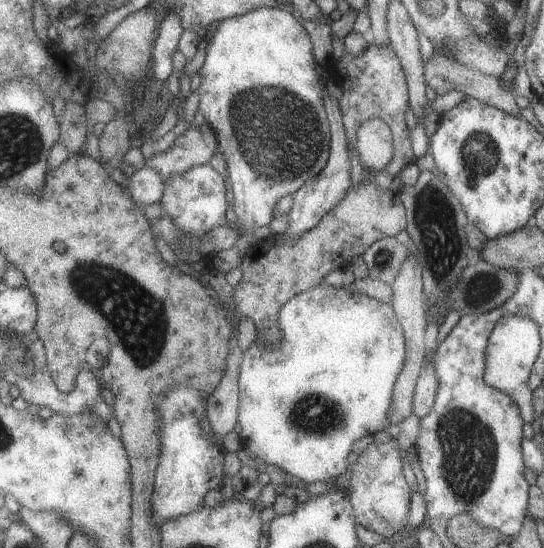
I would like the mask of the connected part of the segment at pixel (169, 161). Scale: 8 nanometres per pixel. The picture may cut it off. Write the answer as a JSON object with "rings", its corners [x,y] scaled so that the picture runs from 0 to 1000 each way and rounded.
{"rings":[[[377,223],[329,246],[316,268],[285,279],[267,292],[267,299],[307,332],[314,323],[340,318],[360,303],[381,301],[399,270],[406,270],[404,257],[388,226]]]}

